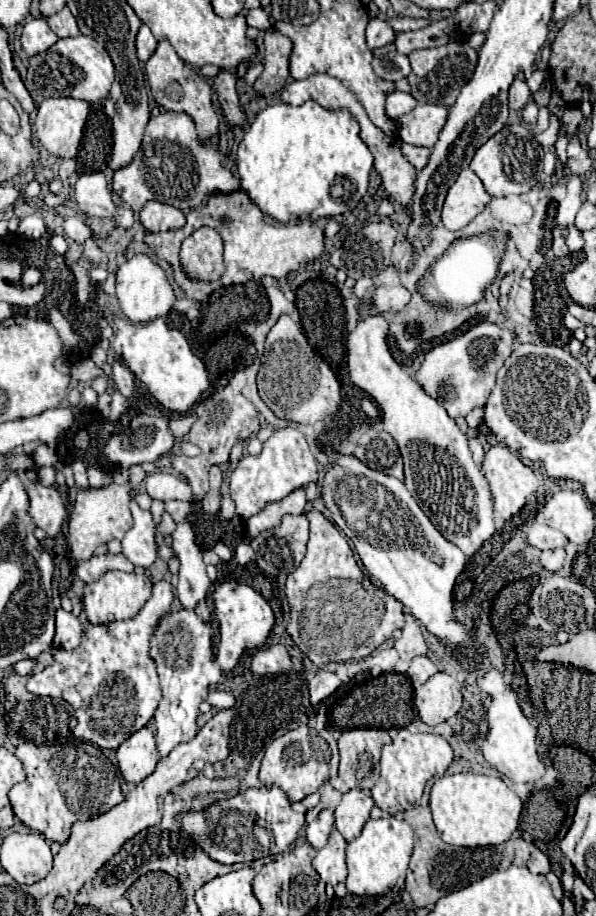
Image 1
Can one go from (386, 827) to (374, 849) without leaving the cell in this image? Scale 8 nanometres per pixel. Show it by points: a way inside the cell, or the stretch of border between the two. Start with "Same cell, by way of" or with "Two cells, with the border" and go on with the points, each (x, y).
Same cell, by way of (385, 839)

